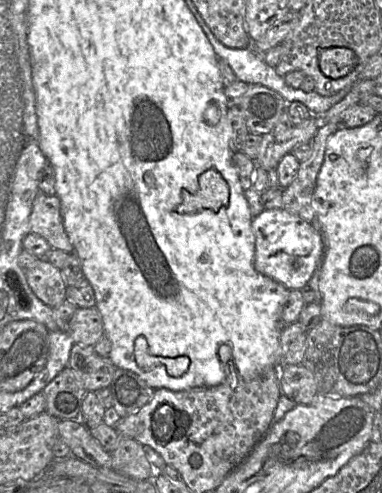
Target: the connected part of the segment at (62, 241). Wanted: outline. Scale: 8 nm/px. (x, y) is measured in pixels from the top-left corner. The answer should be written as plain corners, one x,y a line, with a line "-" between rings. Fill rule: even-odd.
38,193
30,215
30,232
43,237
51,248
74,253
64,229
61,202
56,194

